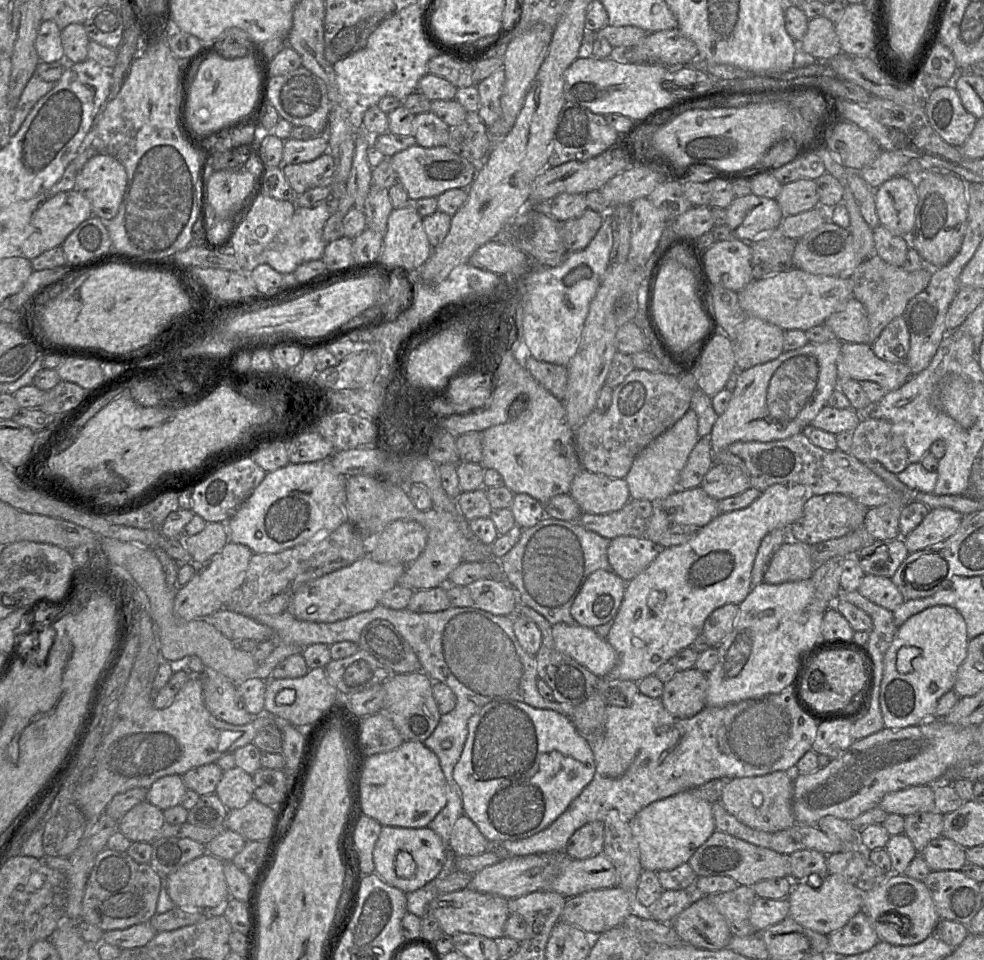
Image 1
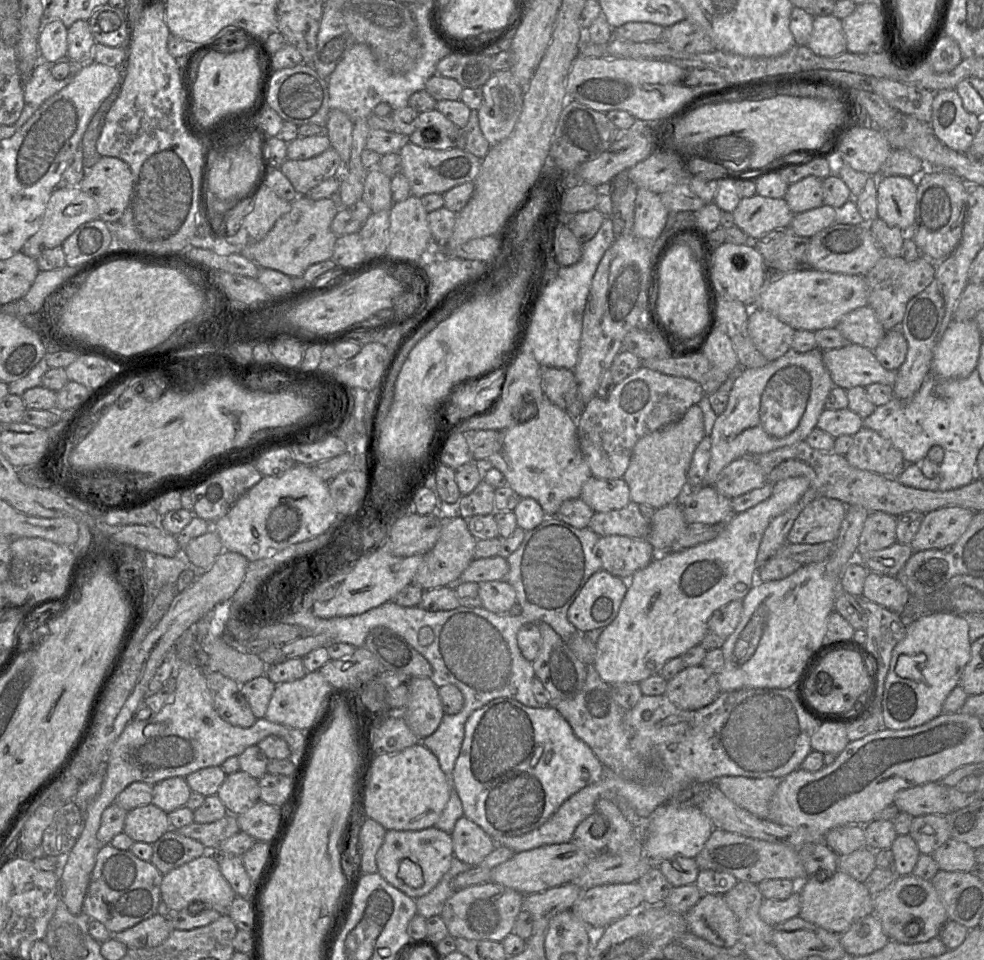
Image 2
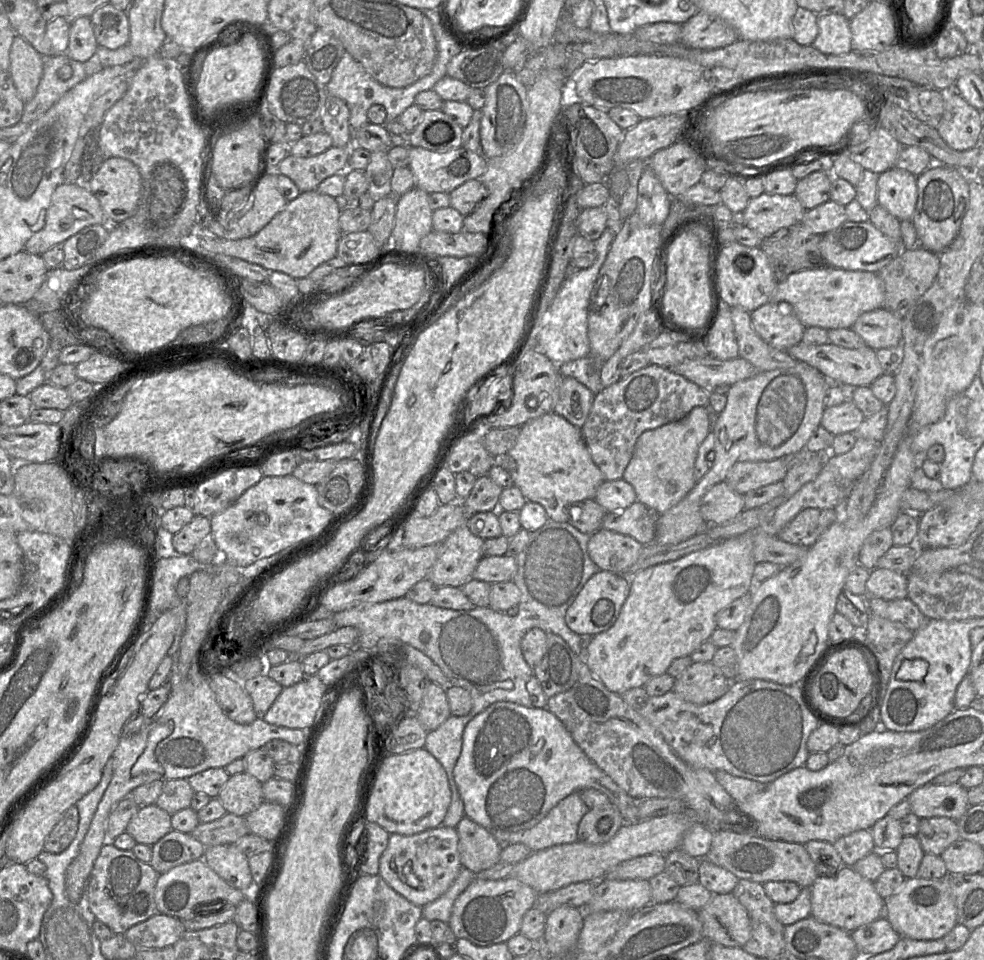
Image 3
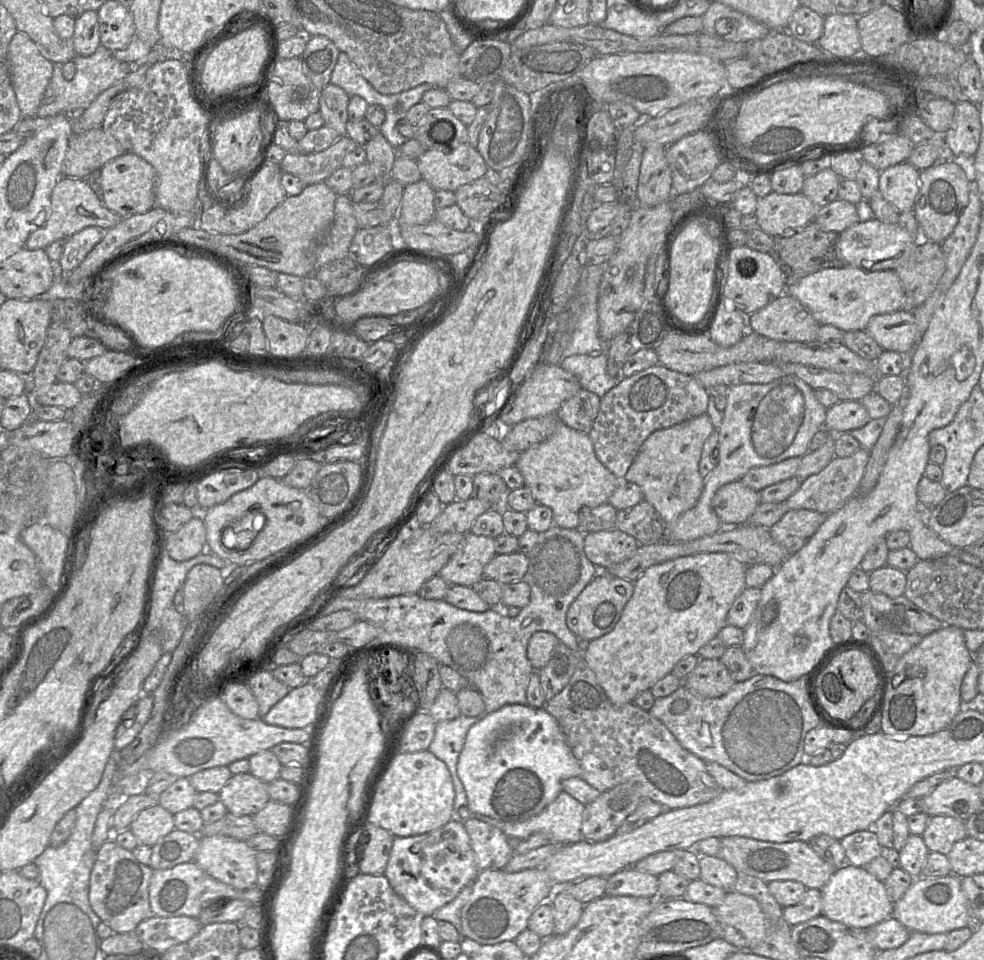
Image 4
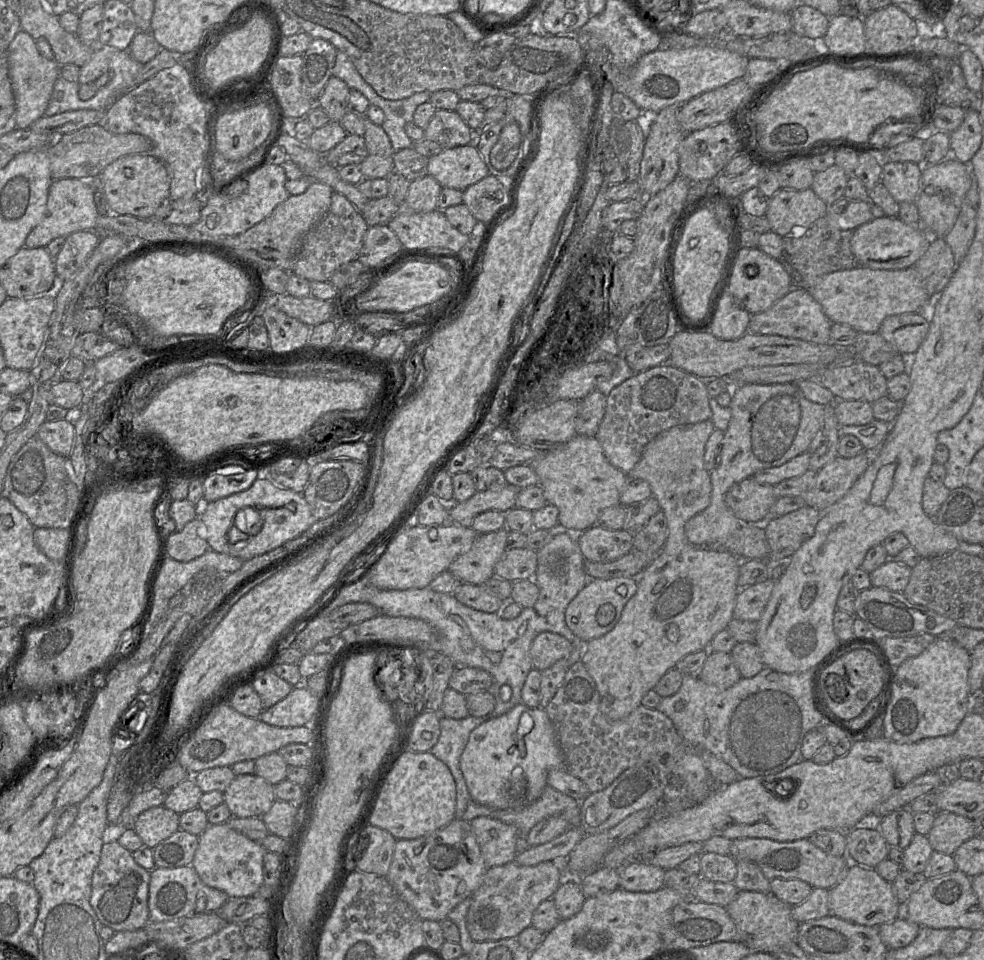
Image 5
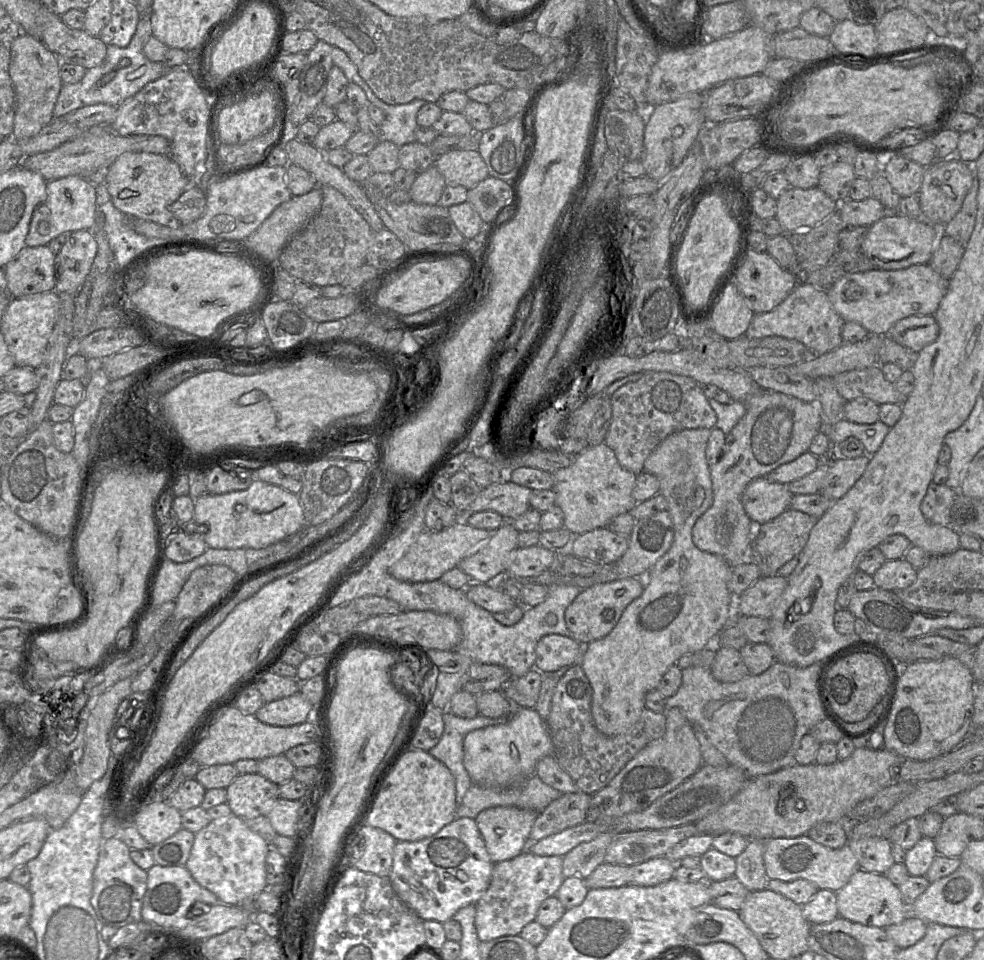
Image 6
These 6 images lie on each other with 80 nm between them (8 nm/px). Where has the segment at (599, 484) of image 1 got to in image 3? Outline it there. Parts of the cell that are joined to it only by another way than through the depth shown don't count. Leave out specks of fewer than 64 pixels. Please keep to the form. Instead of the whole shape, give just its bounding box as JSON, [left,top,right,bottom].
[595,479,637,512]

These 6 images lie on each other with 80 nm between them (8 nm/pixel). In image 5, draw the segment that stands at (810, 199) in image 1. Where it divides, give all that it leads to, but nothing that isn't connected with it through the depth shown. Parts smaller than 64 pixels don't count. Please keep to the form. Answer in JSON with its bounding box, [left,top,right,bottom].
[811,164,850,205]

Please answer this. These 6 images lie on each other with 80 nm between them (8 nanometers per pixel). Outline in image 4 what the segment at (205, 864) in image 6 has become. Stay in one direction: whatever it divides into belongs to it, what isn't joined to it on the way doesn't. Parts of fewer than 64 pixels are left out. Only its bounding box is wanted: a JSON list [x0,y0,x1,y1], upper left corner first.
[194,836,257,889]

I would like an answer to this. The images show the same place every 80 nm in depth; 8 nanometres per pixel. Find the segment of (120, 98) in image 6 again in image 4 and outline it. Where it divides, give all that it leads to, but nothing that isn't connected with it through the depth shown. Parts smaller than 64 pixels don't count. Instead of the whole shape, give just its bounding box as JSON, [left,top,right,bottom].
[37,46,133,117]

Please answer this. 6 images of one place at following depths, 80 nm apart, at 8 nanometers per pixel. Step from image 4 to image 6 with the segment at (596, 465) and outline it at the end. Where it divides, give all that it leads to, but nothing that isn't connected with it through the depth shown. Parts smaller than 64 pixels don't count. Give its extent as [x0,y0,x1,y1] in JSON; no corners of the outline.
[552,442,637,536]

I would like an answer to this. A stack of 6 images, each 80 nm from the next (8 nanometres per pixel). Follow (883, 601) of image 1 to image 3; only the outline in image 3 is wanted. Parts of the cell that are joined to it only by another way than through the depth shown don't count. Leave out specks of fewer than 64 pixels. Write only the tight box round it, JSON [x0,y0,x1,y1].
[866,568,907,600]

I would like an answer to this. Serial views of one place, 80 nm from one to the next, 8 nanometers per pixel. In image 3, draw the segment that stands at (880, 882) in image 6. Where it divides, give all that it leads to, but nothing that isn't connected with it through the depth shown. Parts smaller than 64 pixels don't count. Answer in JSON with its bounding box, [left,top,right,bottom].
[810,864,885,933]

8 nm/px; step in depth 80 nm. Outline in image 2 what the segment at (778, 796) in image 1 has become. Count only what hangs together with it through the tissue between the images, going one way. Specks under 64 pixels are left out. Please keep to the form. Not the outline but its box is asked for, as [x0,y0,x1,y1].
[715,776,780,819]

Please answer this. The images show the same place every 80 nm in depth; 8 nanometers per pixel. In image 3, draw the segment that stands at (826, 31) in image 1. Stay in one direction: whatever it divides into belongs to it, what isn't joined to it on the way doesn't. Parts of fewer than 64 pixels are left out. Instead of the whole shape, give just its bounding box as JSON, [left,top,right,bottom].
[812,14,852,55]

